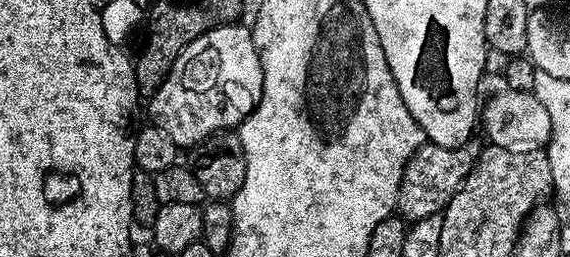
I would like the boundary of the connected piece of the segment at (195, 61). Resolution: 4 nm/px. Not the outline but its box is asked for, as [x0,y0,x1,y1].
[150,23,264,147]

